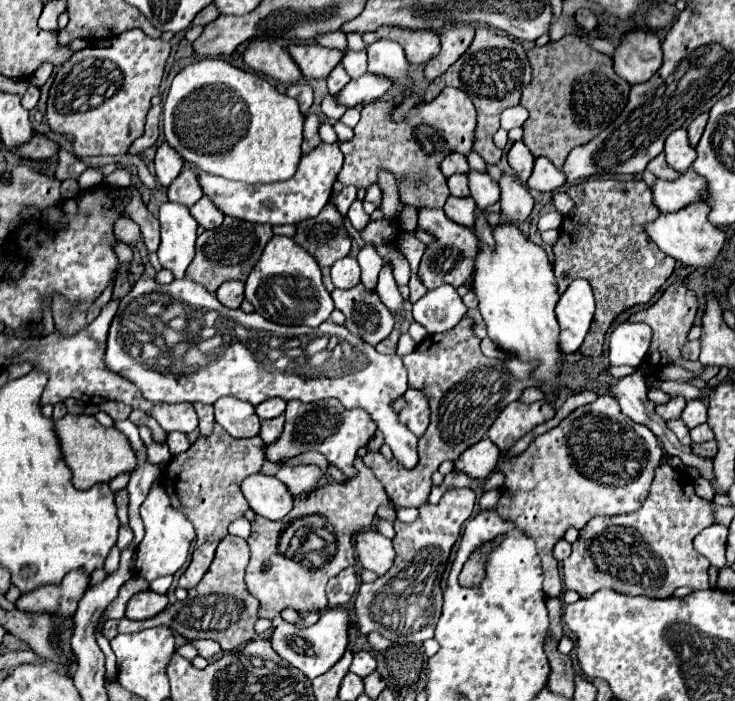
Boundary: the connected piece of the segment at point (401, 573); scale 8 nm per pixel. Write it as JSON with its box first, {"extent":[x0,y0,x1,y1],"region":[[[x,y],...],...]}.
{"extent":[354,490,476,644],"region":[[[450,490],[438,504],[420,506],[420,516],[412,524],[394,522],[396,560],[392,568],[372,584],[362,584],[354,612],[358,618],[358,632],[384,634],[384,638],[398,644],[422,644],[434,636],[436,618],[442,610],[440,578],[446,568],[452,546],[460,536],[460,526],[470,518],[476,496],[472,490]]]}

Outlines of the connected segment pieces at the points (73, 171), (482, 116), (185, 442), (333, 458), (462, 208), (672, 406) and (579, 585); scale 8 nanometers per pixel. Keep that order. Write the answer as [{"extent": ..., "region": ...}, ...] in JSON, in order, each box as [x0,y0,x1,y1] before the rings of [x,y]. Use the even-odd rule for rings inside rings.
[{"extent":[54,146,88,180],"region":[[[60,146],[60,150],[58,150],[56,174],[54,174],[58,180],[68,180],[68,178],[74,178],[74,180],[76,180],[86,168],[88,168],[88,164],[78,162],[74,154],[70,154],[66,148]]]},{"extent":[424,26,530,164],"region":[[[478,26],[470,48],[440,78],[436,78],[428,86],[424,100],[432,102],[446,86],[464,90],[474,102],[478,112],[478,144],[474,144],[474,152],[478,152],[488,164],[498,164],[502,158],[502,150],[496,148],[496,144],[492,142],[492,136],[500,128],[500,112],[520,102],[522,88],[528,82],[530,82],[530,64],[522,44],[500,30]]]},{"extent":[166,432,190,456],"region":[[[172,432],[172,434],[168,434],[166,444],[168,444],[168,448],[170,448],[170,454],[176,456],[176,454],[182,454],[182,452],[188,450],[190,440],[188,440],[186,434],[182,434],[182,432]]]},{"extent":[266,398,376,476],"region":[[[326,398],[320,402],[300,402],[300,400],[290,400],[288,408],[284,412],[286,424],[280,440],[274,444],[266,446],[268,460],[270,462],[280,462],[290,456],[302,454],[306,450],[316,450],[328,458],[328,462],[336,464],[342,468],[346,476],[354,476],[356,470],[352,466],[356,452],[368,444],[368,440],[376,432],[376,422],[370,418],[370,414],[362,408],[352,408],[346,410],[336,398]]]},{"extent":[444,196,476,228],"region":[[[450,196],[446,206],[444,206],[444,212],[456,224],[462,224],[462,226],[468,226],[468,228],[474,226],[476,204],[472,202],[470,196],[468,198],[454,198],[454,196]]]},{"extent":[656,396,686,422],"region":[[[678,396],[678,398],[672,398],[668,404],[656,406],[656,414],[662,416],[666,422],[668,420],[676,420],[676,418],[680,418],[684,406],[686,406],[686,400],[682,396]]]},{"extent":[562,462,714,598],"region":[[[666,462],[656,468],[656,478],[652,482],[652,490],[644,500],[644,506],[632,514],[624,516],[594,516],[582,530],[578,540],[572,544],[572,554],[562,562],[564,584],[568,590],[576,590],[582,598],[594,594],[600,588],[612,588],[622,594],[632,596],[648,596],[648,598],[668,598],[680,586],[688,586],[692,590],[710,588],[708,580],[708,558],[700,556],[692,540],[706,526],[714,524],[710,502],[700,498],[694,490],[694,480],[688,474],[668,466]]]}]

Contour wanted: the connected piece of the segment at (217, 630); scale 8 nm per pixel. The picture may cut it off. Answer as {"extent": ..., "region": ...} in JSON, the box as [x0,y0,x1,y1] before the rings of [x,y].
{"extent":[118,536,260,652],"region":[[[238,536],[224,538],[216,550],[216,558],[214,558],[208,574],[204,574],[204,578],[200,580],[200,586],[194,586],[192,590],[188,590],[186,600],[174,602],[160,616],[150,618],[150,620],[134,622],[124,616],[122,620],[118,620],[118,632],[140,632],[144,628],[164,624],[164,626],[180,632],[188,640],[210,638],[210,640],[216,640],[222,646],[222,650],[226,650],[226,652],[240,650],[244,644],[248,644],[250,640],[256,638],[254,624],[260,618],[258,616],[260,602],[248,592],[246,582],[244,582],[244,572],[246,572],[248,562],[250,562],[248,542]]]}

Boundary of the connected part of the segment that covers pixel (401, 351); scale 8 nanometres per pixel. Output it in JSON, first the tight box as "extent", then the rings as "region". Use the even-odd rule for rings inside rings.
{"extent":[396,334,416,356],"region":[[[402,334],[402,336],[400,336],[400,342],[398,342],[396,354],[398,354],[398,356],[406,356],[406,354],[410,354],[414,348],[416,348],[416,342],[410,338],[410,334]]]}

